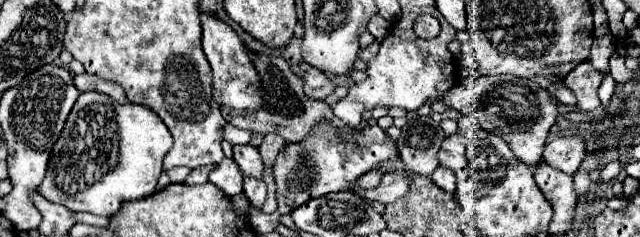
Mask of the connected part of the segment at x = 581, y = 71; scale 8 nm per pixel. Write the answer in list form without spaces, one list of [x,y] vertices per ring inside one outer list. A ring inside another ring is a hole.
[[[582,61],[568,77],[564,79],[564,85],[570,87],[578,99],[578,107],[582,111],[594,111],[600,105],[598,99],[598,87],[602,83],[604,75],[592,67],[590,61]]]

